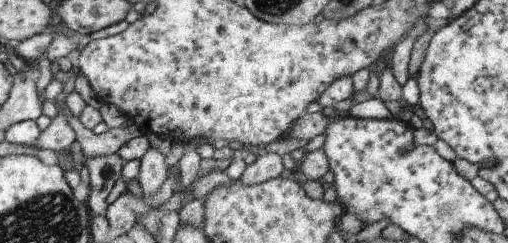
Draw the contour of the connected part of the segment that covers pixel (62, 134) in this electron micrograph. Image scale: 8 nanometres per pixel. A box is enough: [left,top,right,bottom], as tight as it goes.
[33,79,78,153]

